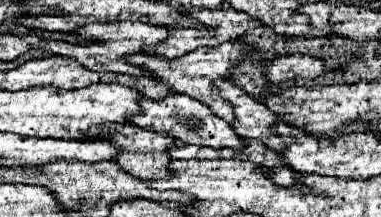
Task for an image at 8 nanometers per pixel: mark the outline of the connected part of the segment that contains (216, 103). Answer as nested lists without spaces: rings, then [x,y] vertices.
[[[224,42],[220,46],[214,46],[214,48],[196,48],[194,52],[186,54],[186,56],[180,56],[180,58],[174,58],[174,60],[166,60],[166,58],[158,58],[158,56],[148,56],[148,54],[132,54],[132,56],[124,56],[128,64],[134,64],[142,70],[146,70],[152,78],[168,84],[168,88],[174,88],[174,92],[178,94],[186,94],[186,96],[192,96],[194,100],[200,100],[202,104],[208,104],[208,108],[220,116],[222,120],[228,120],[232,122],[234,120],[234,112],[232,112],[232,106],[228,102],[224,102],[220,98],[220,94],[214,90],[210,92],[210,82],[222,78],[222,80],[228,80],[228,74],[230,70],[238,64],[238,60],[252,52],[250,46],[242,44],[242,42]]]

